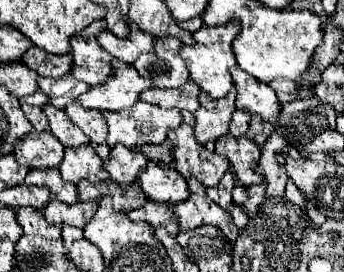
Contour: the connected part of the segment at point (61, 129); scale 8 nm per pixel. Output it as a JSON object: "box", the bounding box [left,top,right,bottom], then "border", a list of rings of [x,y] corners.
{"box":[44,103,88,147],"border":[[[50,103],[44,107],[44,113],[50,121],[50,131],[52,135],[64,145],[64,147],[78,147],[78,145],[84,145],[88,143],[88,135],[84,135],[70,119],[68,115],[62,111],[62,109],[56,109],[52,107]]]}

